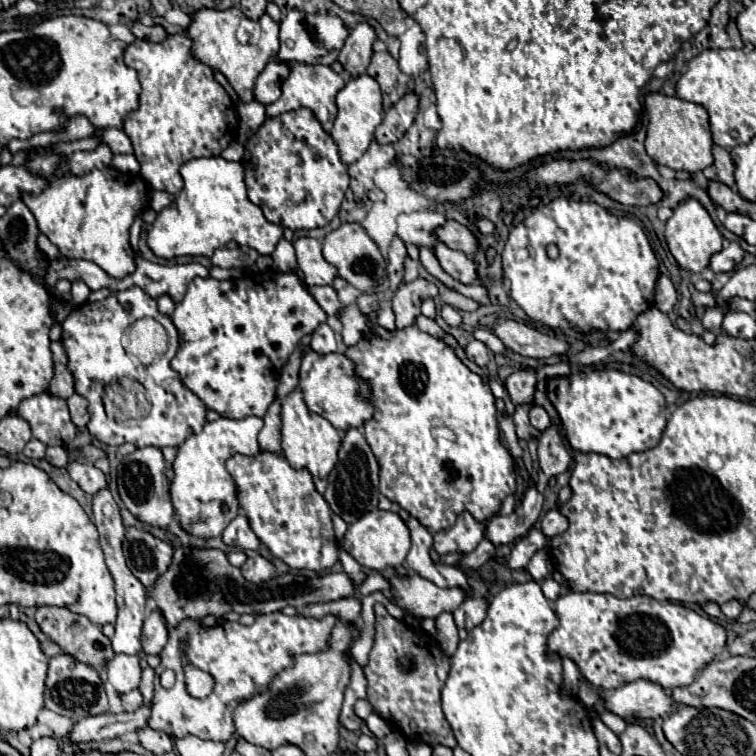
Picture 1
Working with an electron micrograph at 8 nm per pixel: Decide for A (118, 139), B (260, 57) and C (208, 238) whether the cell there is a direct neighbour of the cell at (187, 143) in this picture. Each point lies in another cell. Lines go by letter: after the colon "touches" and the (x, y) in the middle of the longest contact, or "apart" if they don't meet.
A: touches (130, 139)
B: touches (192, 53)
C: touches (186, 162)

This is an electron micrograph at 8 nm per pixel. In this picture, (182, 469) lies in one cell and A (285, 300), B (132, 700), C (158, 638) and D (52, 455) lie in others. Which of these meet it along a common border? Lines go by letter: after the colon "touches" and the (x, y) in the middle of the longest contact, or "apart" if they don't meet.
A: touches (240, 418)
B: apart
C: apart
D: apart

